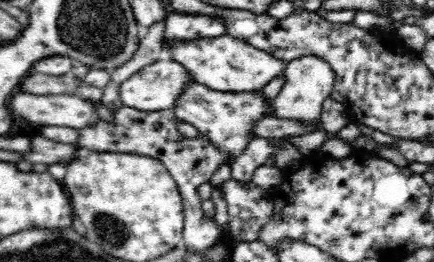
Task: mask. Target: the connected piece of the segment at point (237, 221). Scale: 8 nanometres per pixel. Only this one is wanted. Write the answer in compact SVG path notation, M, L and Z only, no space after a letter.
M233 178L214 187L228 203L227 237L238 242L258 240L258 233L272 217L272 198L268 190L254 182L242 183Z

